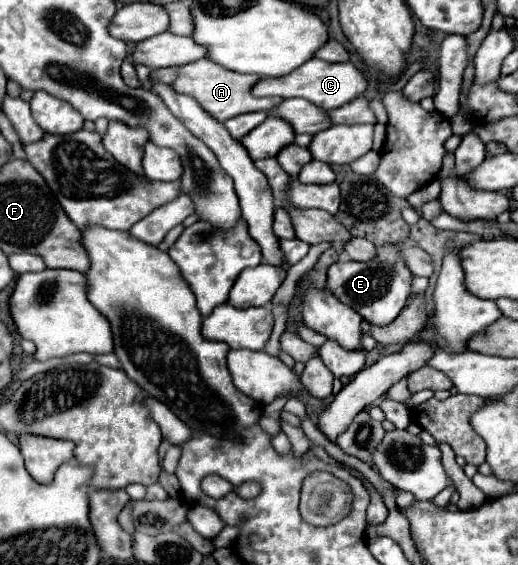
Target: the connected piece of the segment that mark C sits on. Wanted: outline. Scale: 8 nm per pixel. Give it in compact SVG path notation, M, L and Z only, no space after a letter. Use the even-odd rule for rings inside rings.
M311 58L305 64L301 64L299 68L295 68L293 72L289 72L287 76L261 78L251 88L251 94L253 96L279 96L279 98L301 96L301 98L309 100L311 104L315 104L323 110L333 110L333 108L339 108L339 106L351 102L353 98L361 96L365 92L365 88L367 88L365 76L351 62L331 64L331 62L325 62L325 60L319 60L319 58Z

